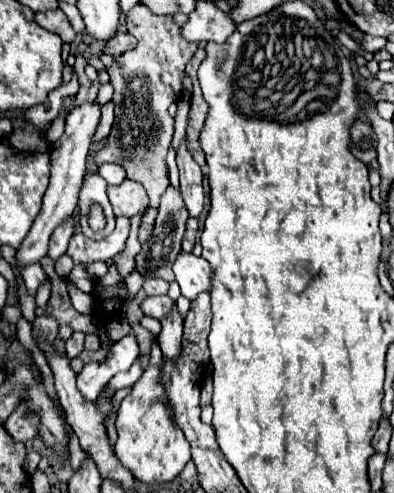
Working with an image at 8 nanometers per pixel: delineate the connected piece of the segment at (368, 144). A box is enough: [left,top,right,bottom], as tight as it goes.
[352,121,378,163]

